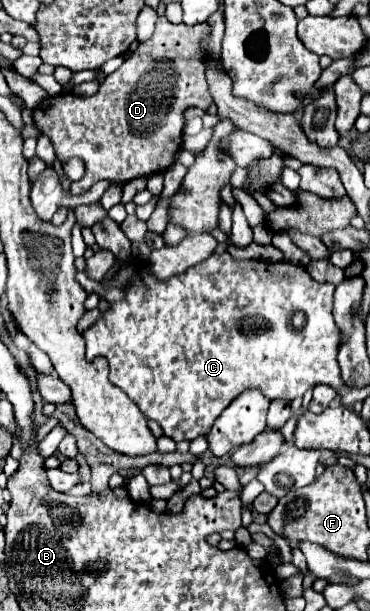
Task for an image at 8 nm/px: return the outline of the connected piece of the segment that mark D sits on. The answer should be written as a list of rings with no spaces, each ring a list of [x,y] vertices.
[[[164,16],[158,18],[156,30],[148,42],[138,44],[136,52],[124,60],[124,64],[108,74],[100,82],[100,90],[94,96],[74,96],[58,94],[50,96],[34,108],[34,124],[46,134],[56,150],[56,156],[66,162],[72,156],[78,156],[86,162],[86,176],[70,184],[72,194],[86,192],[98,180],[110,182],[130,182],[134,178],[148,178],[152,174],[162,174],[174,164],[174,154],[182,148],[184,132],[184,112],[188,108],[206,110],[212,104],[206,82],[206,66],[202,60],[202,50],[198,42],[206,36],[208,24],[172,24]]]

